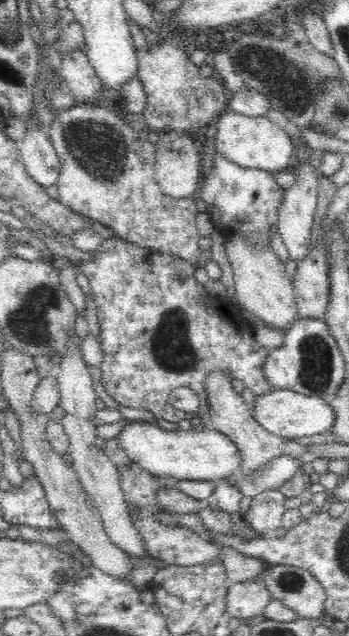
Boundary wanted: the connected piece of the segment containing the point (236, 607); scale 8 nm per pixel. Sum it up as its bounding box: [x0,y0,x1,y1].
[225,575,271,620]

